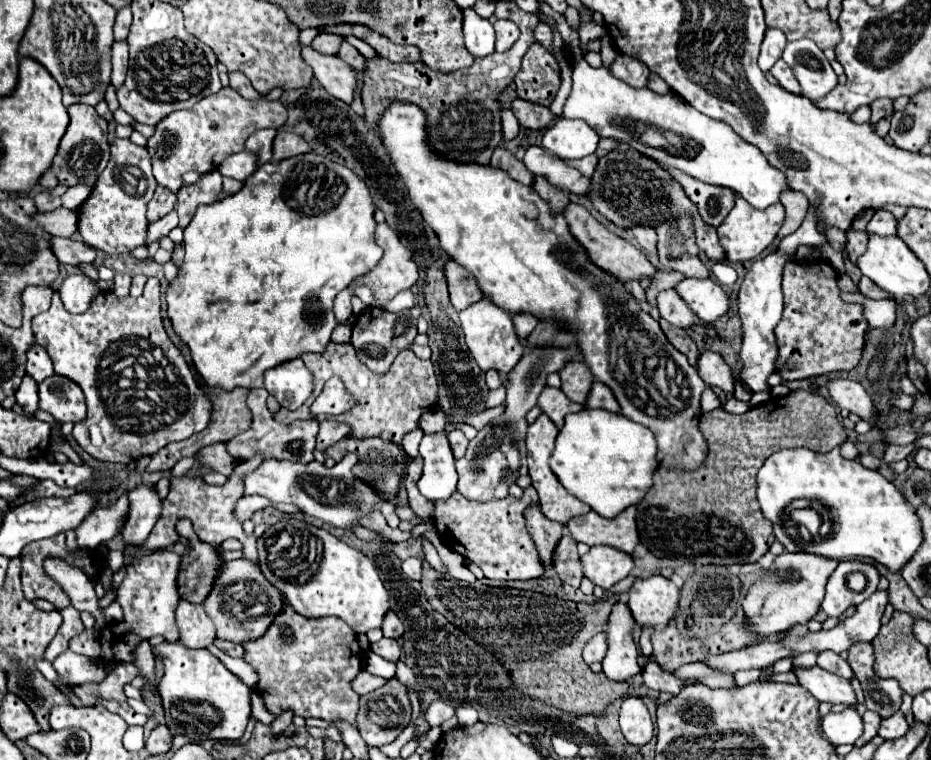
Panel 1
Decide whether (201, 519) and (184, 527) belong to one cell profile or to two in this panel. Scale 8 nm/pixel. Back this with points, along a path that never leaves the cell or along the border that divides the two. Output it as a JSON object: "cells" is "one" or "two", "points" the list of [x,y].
{"cells":"two","points":[[180,537],[180,533],[177,531],[177,523],[181,519],[188,519],[192,523],[194,532],[202,542],[216,545]]}

